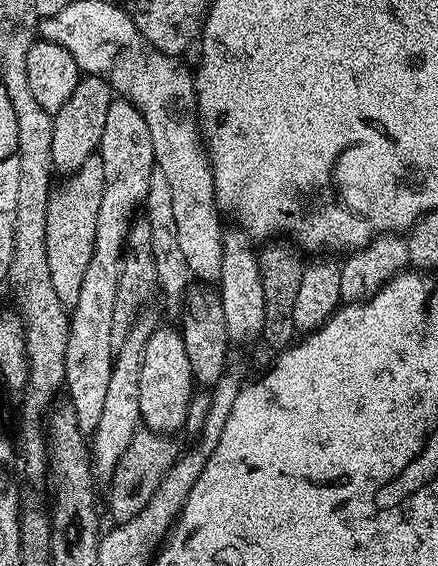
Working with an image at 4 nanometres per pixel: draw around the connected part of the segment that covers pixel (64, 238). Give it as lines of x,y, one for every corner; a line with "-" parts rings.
93,155
82,164
79,169
73,170
69,174
70,177
62,186
53,190
50,202
48,203
48,223
46,224
46,250
48,251
48,267
50,268
50,278
52,279
52,287
56,287
56,295
60,297
60,303
65,307
73,307
78,303
80,295
80,285
84,283
84,273
88,271
88,263
92,259
94,251
94,240
96,239
96,221
100,215
100,199
104,199
104,163
101,156

